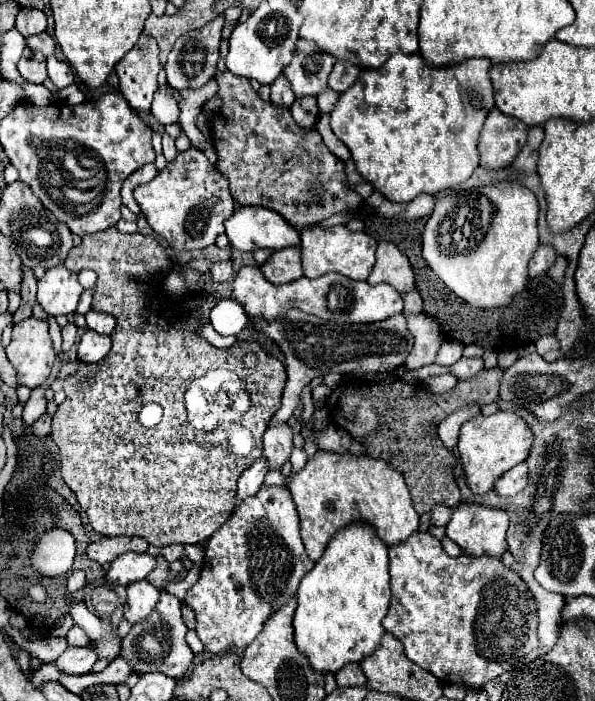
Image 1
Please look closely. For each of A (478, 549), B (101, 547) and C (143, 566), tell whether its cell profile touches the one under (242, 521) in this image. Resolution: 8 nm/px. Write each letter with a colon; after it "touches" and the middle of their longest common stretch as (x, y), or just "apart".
A: apart
B: apart
C: apart

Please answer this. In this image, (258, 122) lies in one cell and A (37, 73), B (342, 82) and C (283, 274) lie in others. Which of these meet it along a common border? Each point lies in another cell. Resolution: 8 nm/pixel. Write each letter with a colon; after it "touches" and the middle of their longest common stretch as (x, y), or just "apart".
A: apart
B: apart
C: apart

